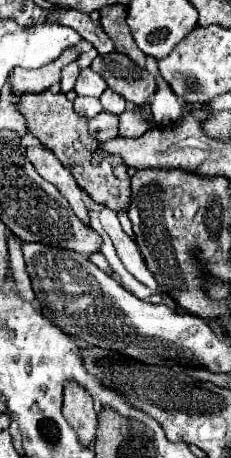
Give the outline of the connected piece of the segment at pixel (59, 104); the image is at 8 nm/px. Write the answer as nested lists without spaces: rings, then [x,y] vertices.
[[[40,92],[40,94],[20,94],[16,98],[18,110],[26,116],[28,130],[40,138],[54,154],[56,158],[72,172],[80,188],[84,188],[96,202],[118,210],[128,210],[130,204],[130,176],[128,168],[118,156],[110,154],[96,154],[98,140],[88,134],[86,118],[76,114],[72,108],[72,102],[62,92]]]

